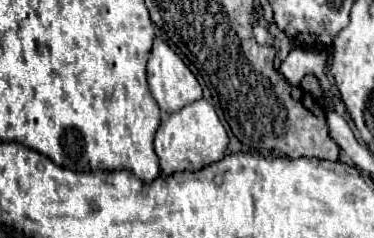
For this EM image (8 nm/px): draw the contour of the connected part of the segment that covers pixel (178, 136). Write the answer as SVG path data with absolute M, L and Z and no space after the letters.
M196 100L184 106L182 110L166 116L154 138L154 150L160 158L160 168L164 176L182 170L194 172L212 162L218 162L224 156L226 146L228 146L228 134L214 112L214 106L206 100Z

